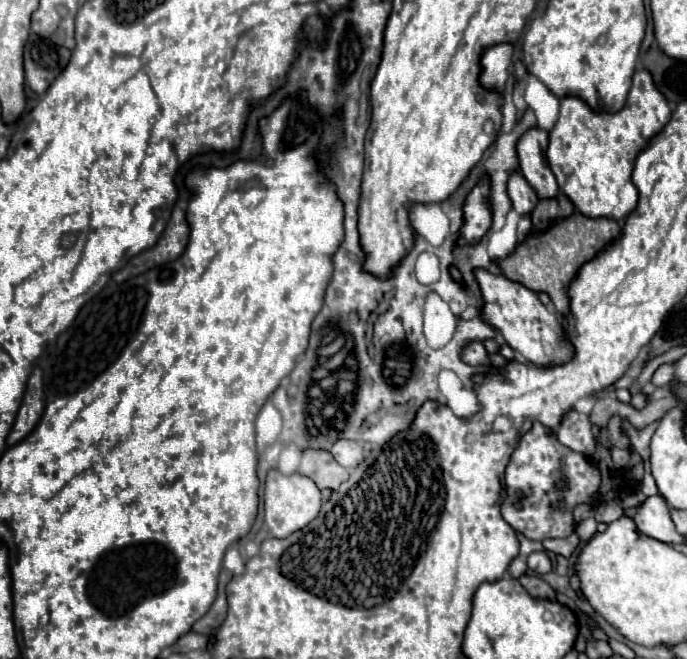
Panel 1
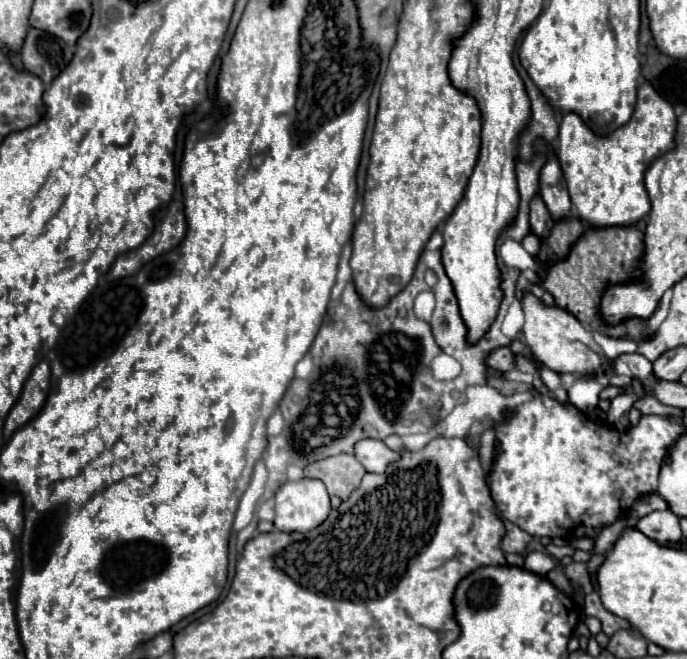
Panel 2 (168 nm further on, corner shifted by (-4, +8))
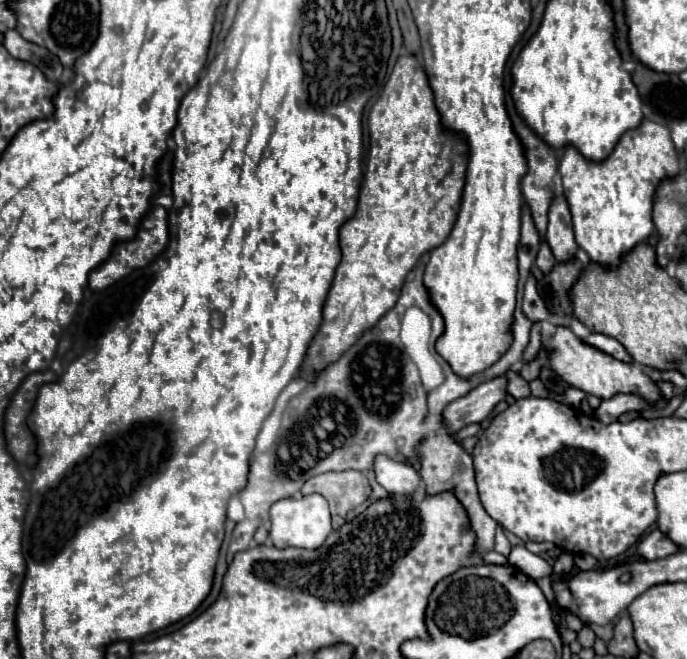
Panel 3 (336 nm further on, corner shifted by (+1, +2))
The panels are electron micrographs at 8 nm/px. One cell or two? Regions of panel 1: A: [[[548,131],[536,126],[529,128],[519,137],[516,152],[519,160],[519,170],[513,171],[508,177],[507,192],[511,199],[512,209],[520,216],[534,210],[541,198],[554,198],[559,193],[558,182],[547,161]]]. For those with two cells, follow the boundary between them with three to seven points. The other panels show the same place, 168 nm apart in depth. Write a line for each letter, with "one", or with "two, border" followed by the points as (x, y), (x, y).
A: two, border (519, 169), (521, 175), (534, 189), (539, 199)

